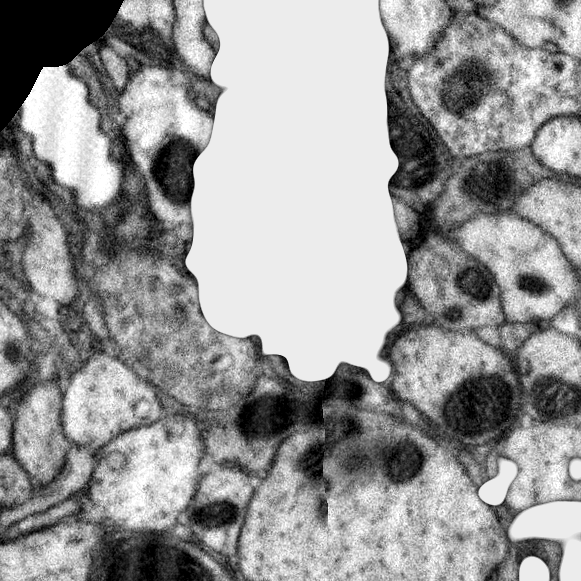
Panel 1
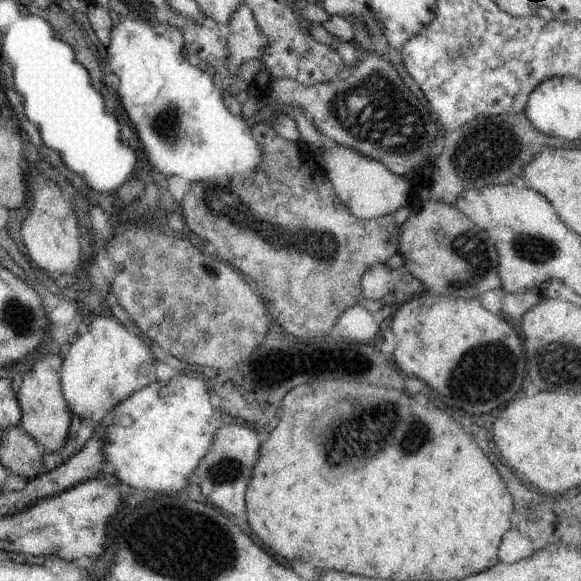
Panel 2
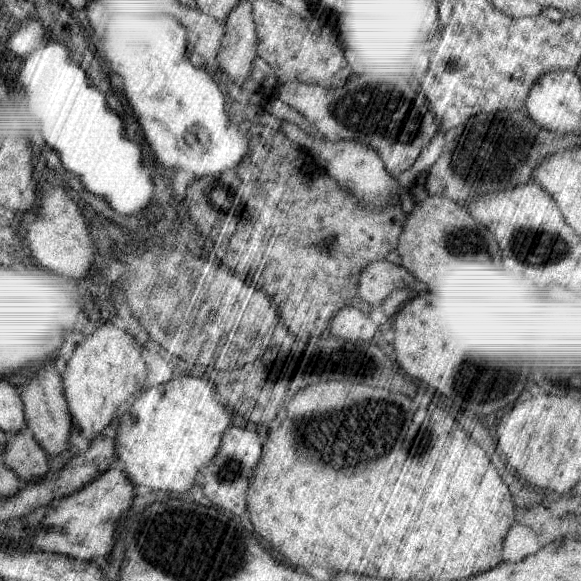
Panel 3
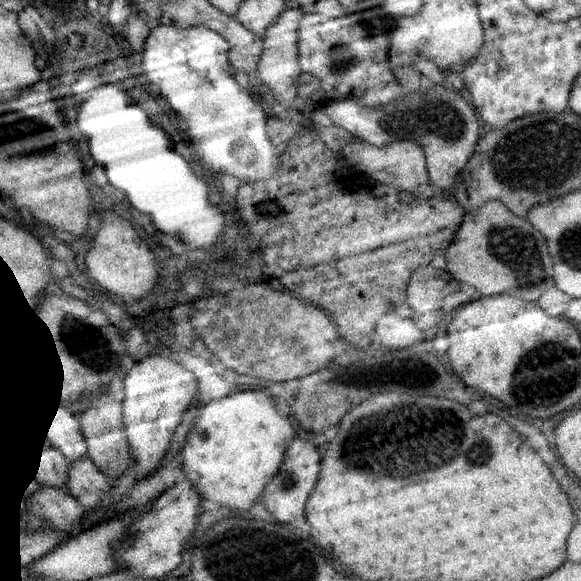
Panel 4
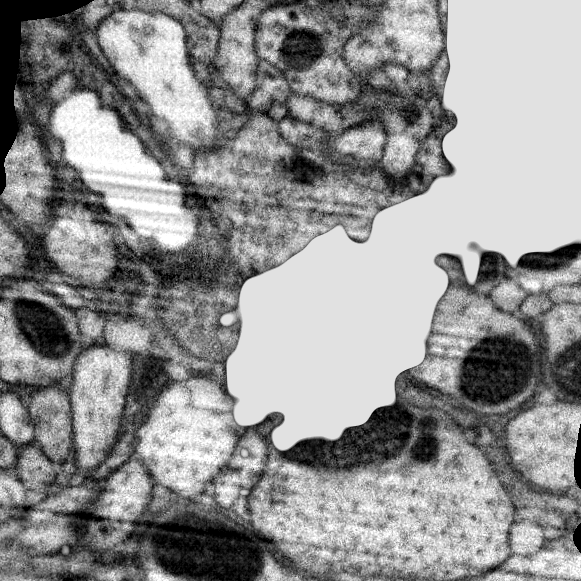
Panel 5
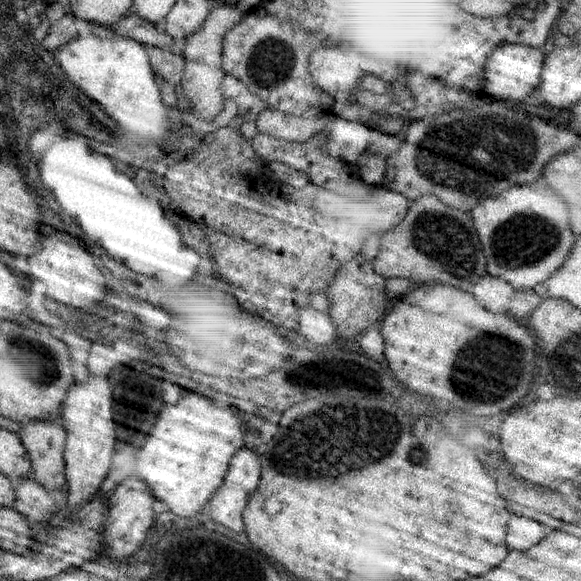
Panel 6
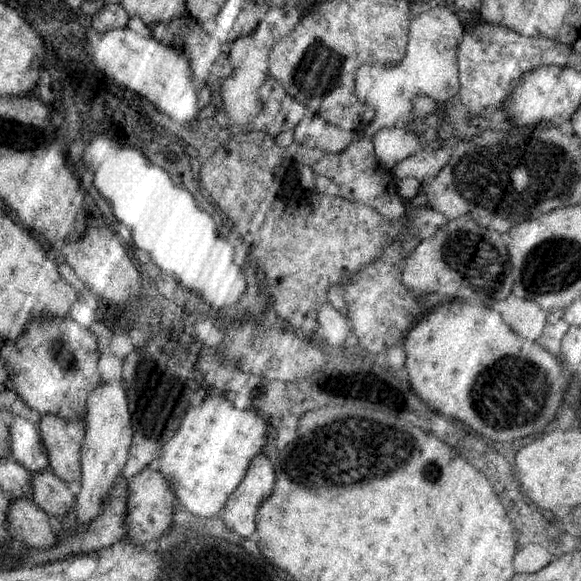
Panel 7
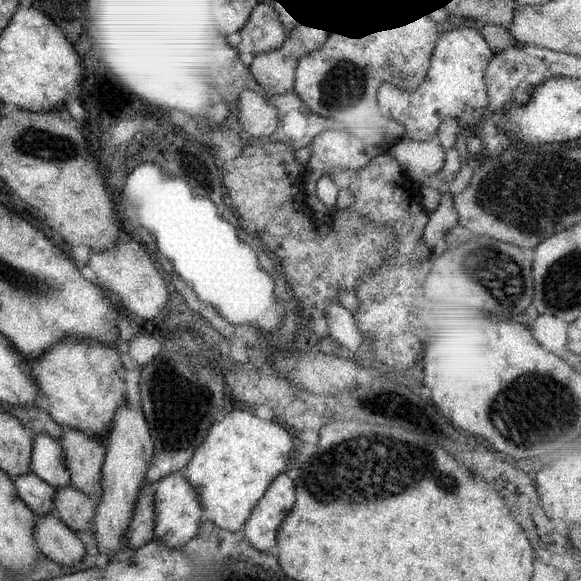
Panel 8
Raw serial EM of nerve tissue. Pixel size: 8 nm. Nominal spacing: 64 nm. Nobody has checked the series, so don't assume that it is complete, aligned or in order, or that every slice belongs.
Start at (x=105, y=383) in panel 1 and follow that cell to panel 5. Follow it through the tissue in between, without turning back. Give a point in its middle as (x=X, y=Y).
(x=100, y=378)

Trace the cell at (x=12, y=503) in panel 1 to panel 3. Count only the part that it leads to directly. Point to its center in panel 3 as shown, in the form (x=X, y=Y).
(x=22, y=455)

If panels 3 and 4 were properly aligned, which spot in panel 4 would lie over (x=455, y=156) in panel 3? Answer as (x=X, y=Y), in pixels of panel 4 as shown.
(x=501, y=161)

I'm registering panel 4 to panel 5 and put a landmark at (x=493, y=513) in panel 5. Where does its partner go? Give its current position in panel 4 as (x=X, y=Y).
(x=551, y=517)

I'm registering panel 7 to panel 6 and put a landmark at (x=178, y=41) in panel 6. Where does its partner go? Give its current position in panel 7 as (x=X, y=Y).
(x=226, y=40)

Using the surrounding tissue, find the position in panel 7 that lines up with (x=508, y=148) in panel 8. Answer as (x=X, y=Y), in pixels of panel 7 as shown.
(x=484, y=133)

